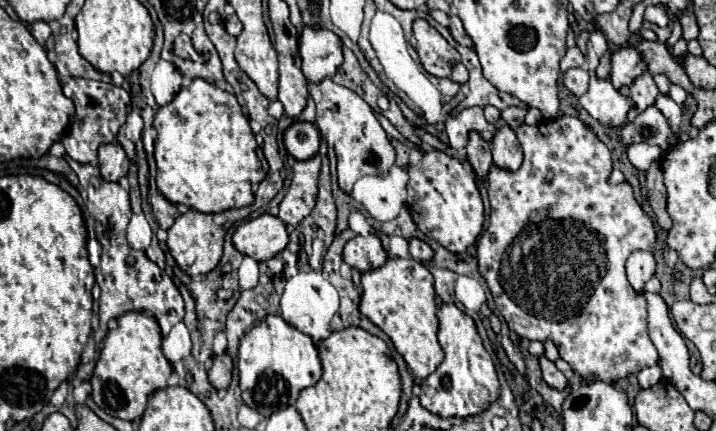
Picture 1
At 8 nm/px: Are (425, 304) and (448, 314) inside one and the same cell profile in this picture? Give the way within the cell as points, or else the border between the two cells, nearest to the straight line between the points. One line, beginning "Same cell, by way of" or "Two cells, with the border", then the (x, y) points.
Two cells, with the border (422, 380), (436, 371), (438, 365), (442, 363), (445, 357), (444, 350), (437, 338), (439, 331), (437, 312), (440, 303)

